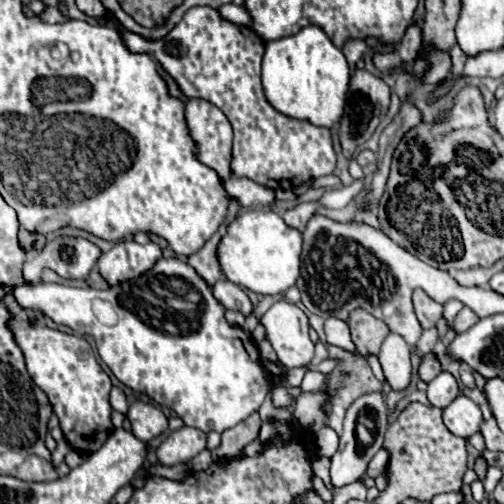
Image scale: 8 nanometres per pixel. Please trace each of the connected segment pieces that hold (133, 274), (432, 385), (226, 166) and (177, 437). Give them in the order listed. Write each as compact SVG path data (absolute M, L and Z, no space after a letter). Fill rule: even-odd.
M118 241L110 251L102 253L98 259L98 271L110 287L144 275L162 257L156 243L140 245L136 241Z
M442 371L436 379L432 379L428 383L428 389L426 389L430 405L440 407L440 409L448 407L458 397L458 393L460 393L458 391L458 381L446 371Z
M190 99L186 103L186 125L194 141L196 159L214 169L222 181L230 179L232 127L226 115L204 99Z
M180 427L178 431L170 431L164 443L158 447L156 457L164 465L188 463L200 451L206 449L206 433L194 427Z

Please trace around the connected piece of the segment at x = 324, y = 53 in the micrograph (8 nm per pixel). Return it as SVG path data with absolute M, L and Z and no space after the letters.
M308 25L296 35L266 43L262 61L262 87L268 103L280 113L310 121L312 125L330 129L340 123L350 83L350 67L340 49L316 25Z

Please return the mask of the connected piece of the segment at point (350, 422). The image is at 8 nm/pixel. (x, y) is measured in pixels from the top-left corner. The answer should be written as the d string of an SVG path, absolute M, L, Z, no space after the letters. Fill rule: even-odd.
M384 387L382 391L372 391L372 393L364 393L362 397L358 397L346 411L346 419L344 419L344 433L340 435L340 447L336 451L336 455L332 457L332 467L330 467L330 475L332 475L332 483L336 487L344 487L352 481L356 481L358 477L362 477L366 473L366 465L370 463L370 459L378 453L378 449L384 443L384 433L388 429L388 407L386 407L386 395L388 395L388 387Z

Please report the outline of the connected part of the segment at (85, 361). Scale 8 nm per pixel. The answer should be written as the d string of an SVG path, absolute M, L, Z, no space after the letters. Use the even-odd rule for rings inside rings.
M4 299L8 311L12 313L10 327L14 331L14 339L18 341L24 357L26 357L26 367L32 377L32 381L48 395L52 403L52 411L60 419L60 427L68 439L68 443L82 453L92 453L96 451L106 435L112 431L112 421L110 421L110 389L112 381L100 367L100 363L94 357L92 347L84 337L78 335L66 335L60 331L54 331L46 325L36 325L32 327L28 323L28 311L16 307L12 299Z

